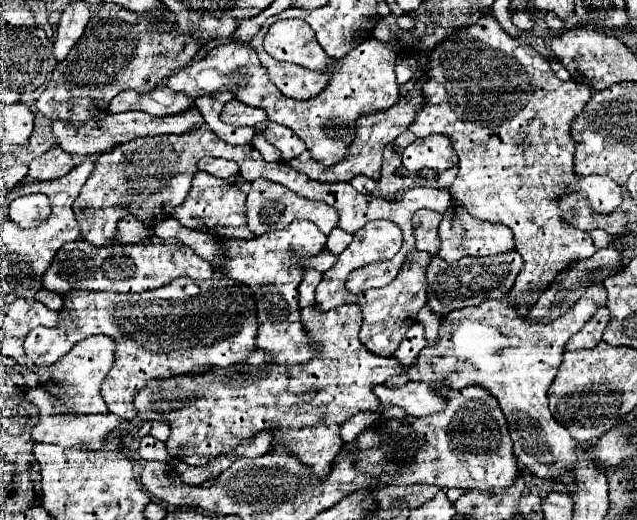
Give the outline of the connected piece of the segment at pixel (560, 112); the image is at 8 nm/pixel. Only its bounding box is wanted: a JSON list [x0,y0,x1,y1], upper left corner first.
[409,16,621,314]

